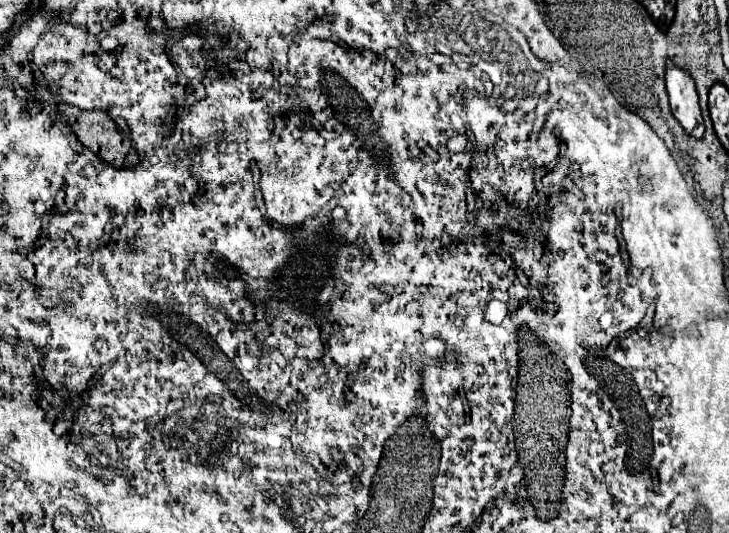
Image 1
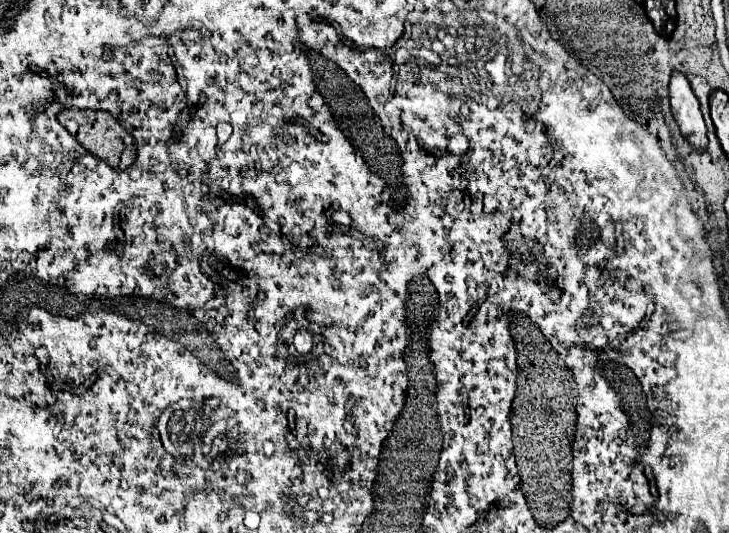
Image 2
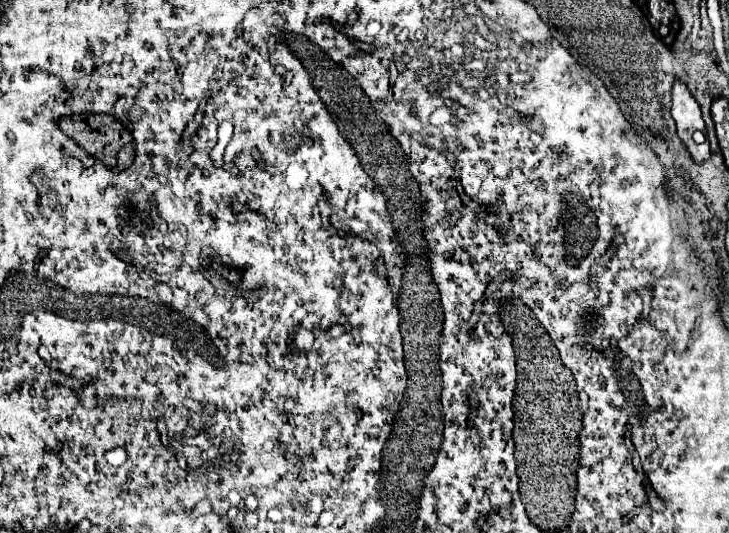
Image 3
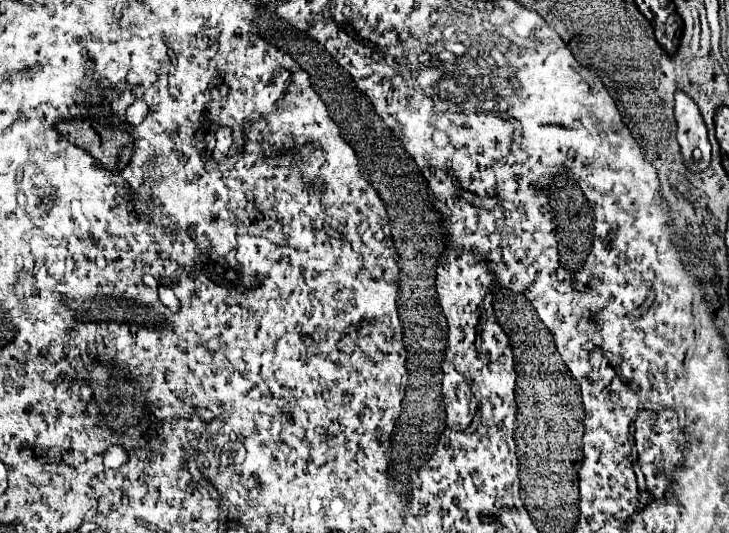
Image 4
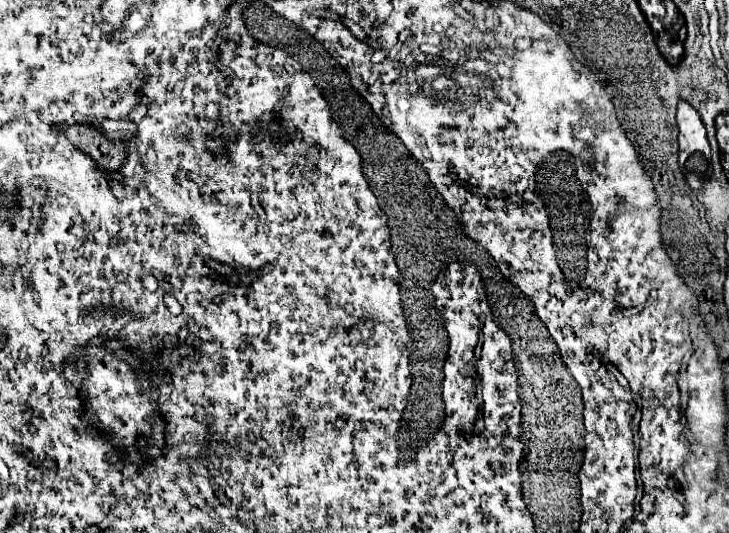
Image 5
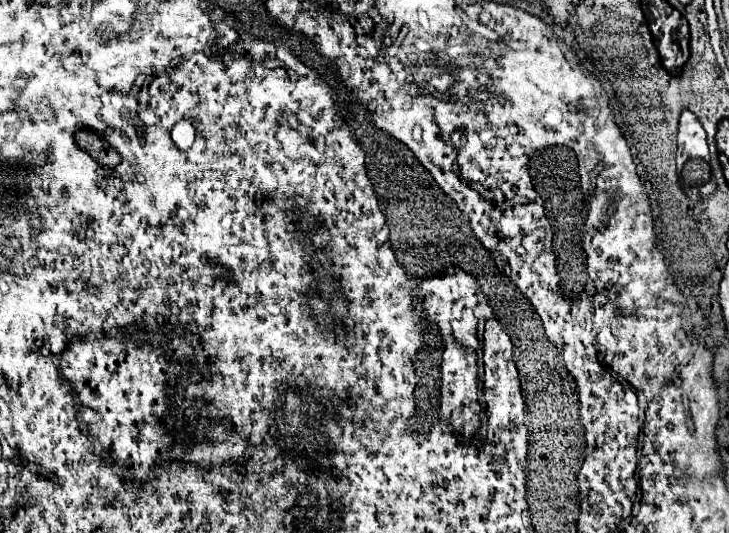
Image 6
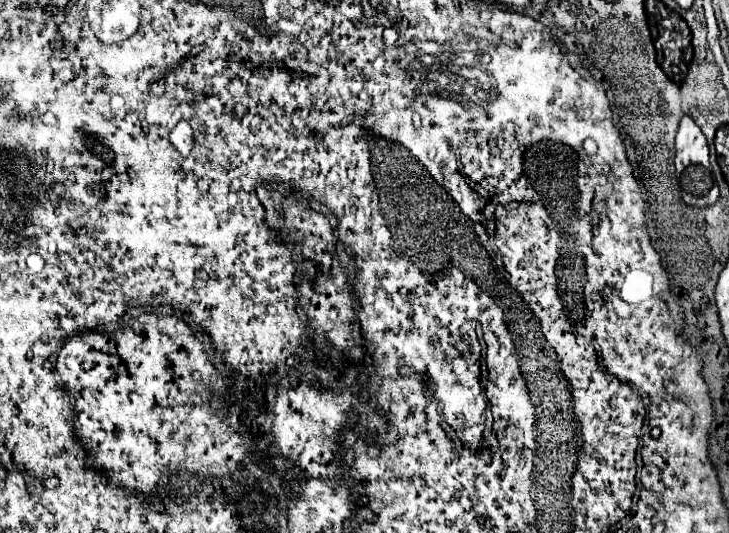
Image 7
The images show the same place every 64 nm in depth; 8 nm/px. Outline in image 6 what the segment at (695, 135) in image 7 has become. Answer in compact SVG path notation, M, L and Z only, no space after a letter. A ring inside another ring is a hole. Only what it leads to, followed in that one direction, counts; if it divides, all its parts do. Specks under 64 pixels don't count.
M682 110L680 130L678 130L678 156L676 156L678 170L682 170L688 158L702 158L708 162L710 154L708 154L708 144L706 144L706 132L700 120L690 110Z

